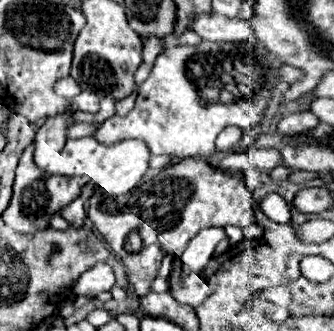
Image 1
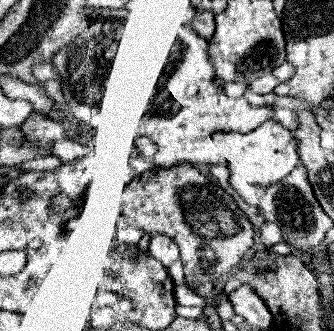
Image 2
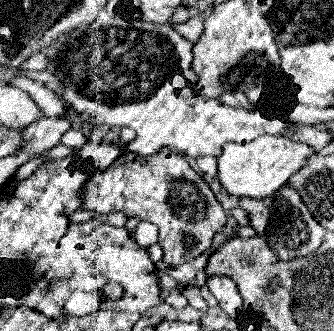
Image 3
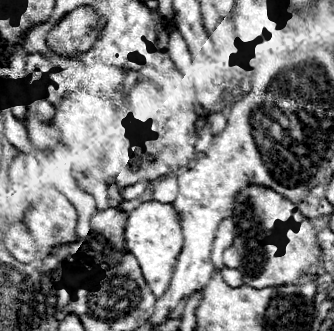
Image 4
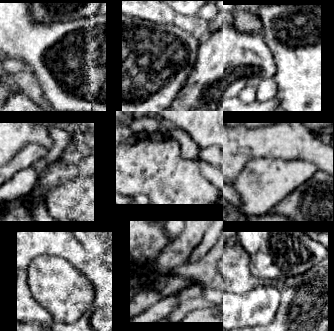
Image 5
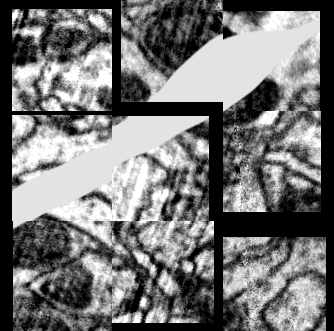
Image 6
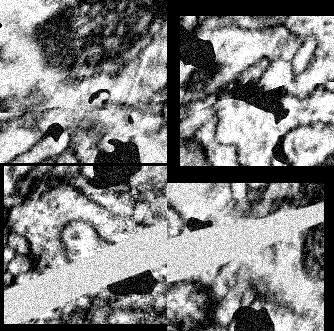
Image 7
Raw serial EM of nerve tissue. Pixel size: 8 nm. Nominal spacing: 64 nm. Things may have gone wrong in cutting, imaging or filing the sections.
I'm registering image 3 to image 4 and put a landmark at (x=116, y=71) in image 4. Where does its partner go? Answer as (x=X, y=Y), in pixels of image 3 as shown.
(x=67, y=229)

